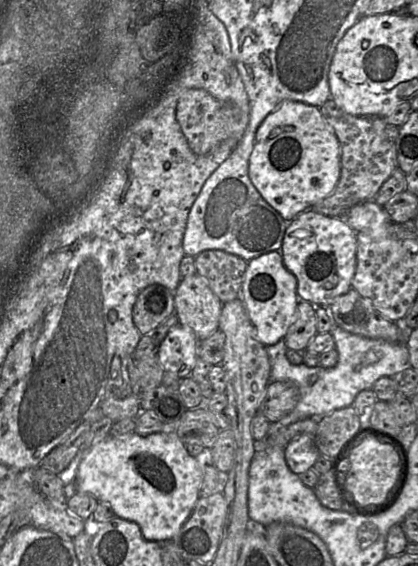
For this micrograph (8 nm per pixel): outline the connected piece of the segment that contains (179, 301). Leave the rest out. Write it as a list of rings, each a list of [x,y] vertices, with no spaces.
[[[198,274],[182,278],[174,292],[175,315],[198,341],[219,330],[223,303]]]

